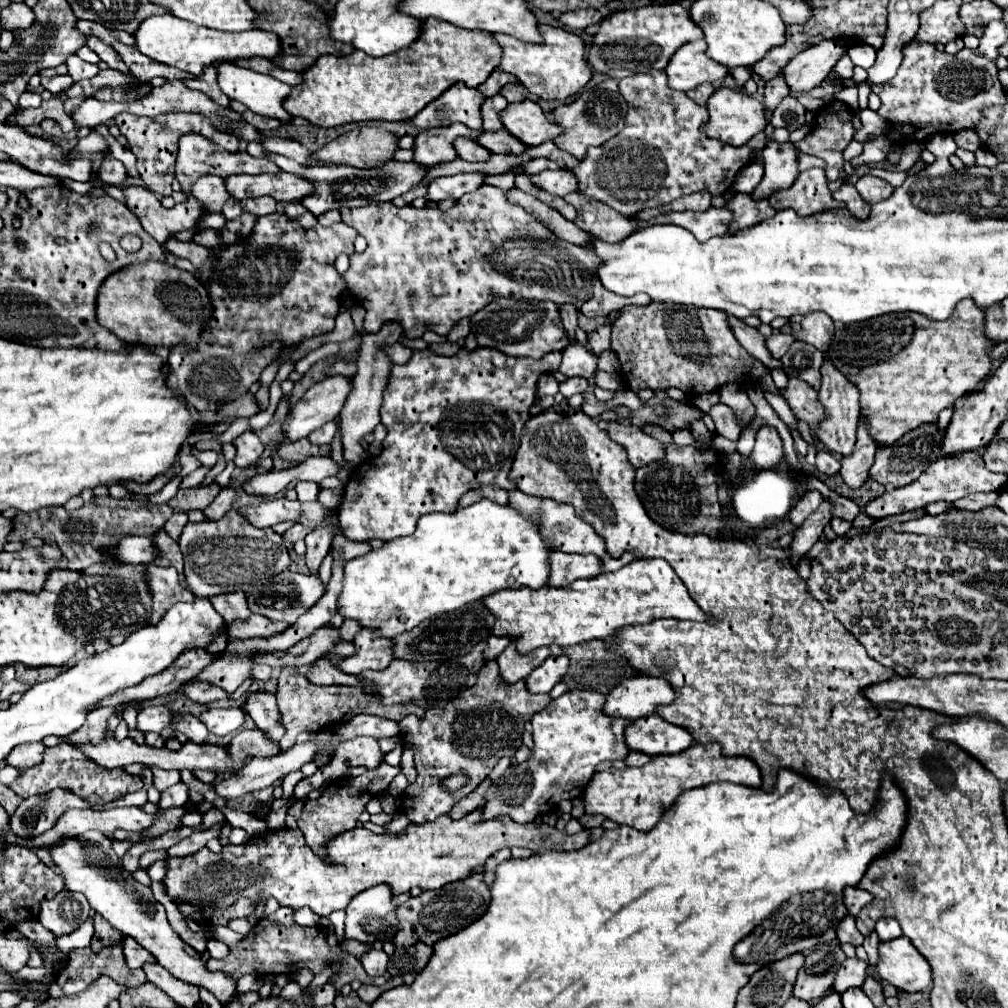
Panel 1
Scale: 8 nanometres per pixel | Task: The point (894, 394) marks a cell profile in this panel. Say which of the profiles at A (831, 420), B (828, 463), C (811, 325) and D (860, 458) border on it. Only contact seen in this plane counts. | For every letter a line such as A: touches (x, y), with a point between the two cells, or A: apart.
A: touches (850, 383)
B: apart
C: touches (830, 340)
D: touches (868, 432)

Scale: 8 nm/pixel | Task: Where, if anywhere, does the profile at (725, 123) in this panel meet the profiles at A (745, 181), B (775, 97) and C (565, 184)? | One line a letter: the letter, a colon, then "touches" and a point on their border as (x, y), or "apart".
A: apart
B: touches (764, 104)
C: apart

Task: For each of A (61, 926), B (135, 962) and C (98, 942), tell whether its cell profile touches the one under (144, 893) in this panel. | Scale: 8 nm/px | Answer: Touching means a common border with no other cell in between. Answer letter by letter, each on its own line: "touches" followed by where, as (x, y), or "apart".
A: touches (81, 894)
B: touches (142, 946)
C: touches (108, 923)

